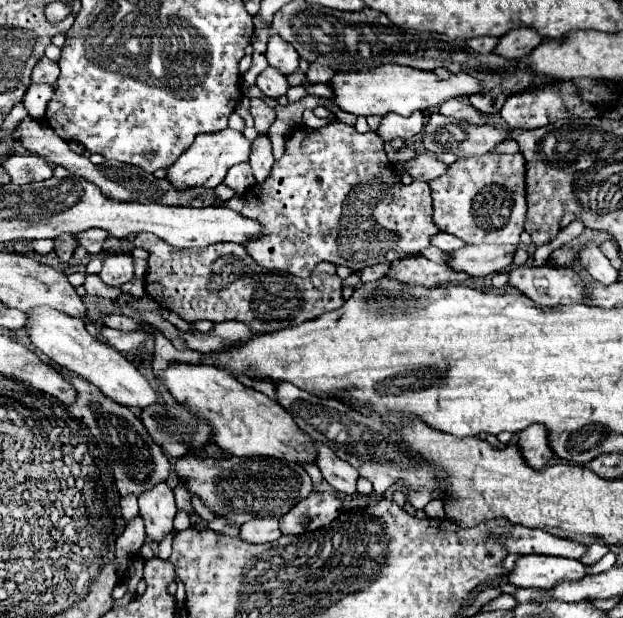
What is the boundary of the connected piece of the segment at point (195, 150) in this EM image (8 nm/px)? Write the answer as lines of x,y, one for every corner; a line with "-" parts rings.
223,129
223,131
211,133
211,135
197,135
193,145
167,171
167,181
173,181
173,185
177,185
177,189
189,189
193,185
213,189
219,183
223,183
227,169
233,167
235,163
247,161
249,153
251,153
251,141
247,141
243,137
243,133
239,133
239,131

